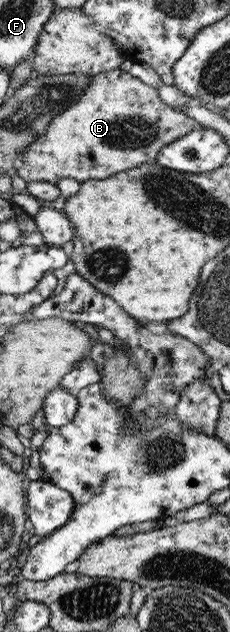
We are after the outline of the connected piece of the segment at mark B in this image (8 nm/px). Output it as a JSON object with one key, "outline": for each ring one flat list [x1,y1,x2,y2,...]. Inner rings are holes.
{"outline":[[120,68,96,73,90,81,85,93,81,94,72,106,59,112,49,122,46,132,24,149,23,163,18,165,18,175,26,183,46,181,57,184,63,177,71,177,82,183,87,180,111,178,121,171,154,161,165,146,196,129,204,129,204,126,187,114,179,115,175,109,169,109,159,99,157,89,145,85,141,79]]}

